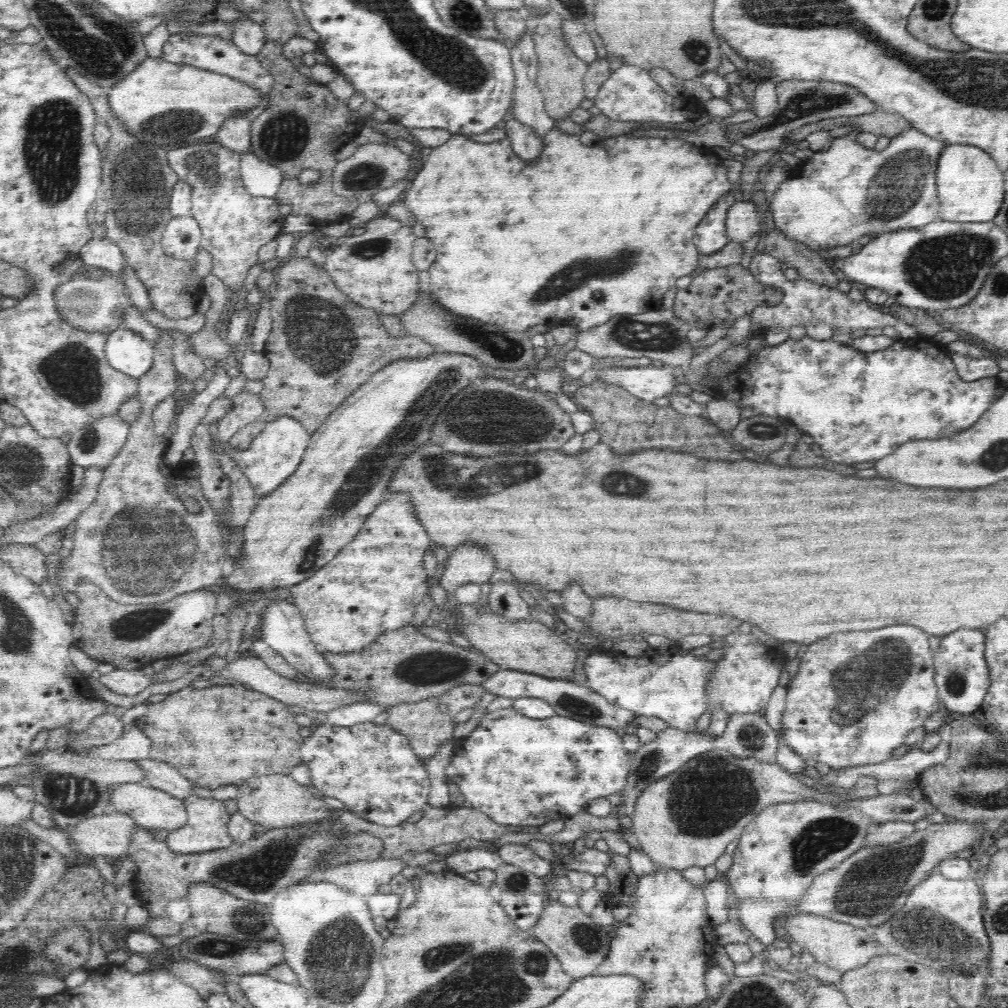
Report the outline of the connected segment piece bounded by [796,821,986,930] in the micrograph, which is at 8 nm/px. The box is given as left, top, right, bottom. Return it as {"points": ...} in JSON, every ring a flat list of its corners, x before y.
{"points":[[965,821,932,823,900,842,864,846,828,872,818,875,802,896,796,910,851,924,856,928,876,930,902,910,912,888,936,872,942,861,974,844,986,831,983,824]]}

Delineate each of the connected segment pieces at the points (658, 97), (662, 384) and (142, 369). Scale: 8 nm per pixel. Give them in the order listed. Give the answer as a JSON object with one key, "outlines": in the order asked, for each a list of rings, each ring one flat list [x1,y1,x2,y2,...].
{"outlines":[[[622,64,600,86,593,102,595,107,601,110,602,115,619,121,635,121,639,125,646,122,676,125,685,120,698,119,705,114,687,110,680,97,680,95,670,96,666,94,663,88,643,68]],[[653,364,641,367,607,367,598,371,596,379,620,385,643,401,662,398,675,392,678,386,678,378,672,373,672,368,655,367]],[[126,328,109,333,105,344,105,357,110,366,136,379,152,368,155,353,149,340]]]}

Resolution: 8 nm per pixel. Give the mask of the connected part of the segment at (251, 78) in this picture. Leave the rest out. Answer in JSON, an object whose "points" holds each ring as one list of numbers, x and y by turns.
{"points":[[171,34,162,47,162,56,160,58,172,64,186,64,238,79,260,91,262,97,268,96,268,92,274,84,273,76,260,64,257,55,246,54,231,40,220,39,219,36]]}

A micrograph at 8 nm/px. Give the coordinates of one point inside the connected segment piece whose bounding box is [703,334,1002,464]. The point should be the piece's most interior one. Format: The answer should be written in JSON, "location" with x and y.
{"location":[910,391]}

